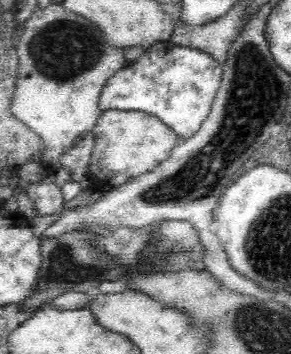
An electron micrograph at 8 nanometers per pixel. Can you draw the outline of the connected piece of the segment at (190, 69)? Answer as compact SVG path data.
M169 40L157 42L147 48L136 62L125 65L116 71L114 76L107 79L100 91L98 108L101 112L107 110L139 111L152 115L160 119L172 133L177 135L179 142L182 142L195 135L209 115L222 75L223 64L211 54L195 48L181 47L179 44L172 44Z

